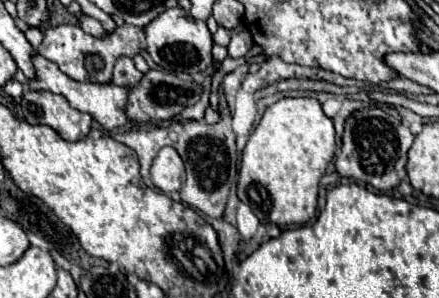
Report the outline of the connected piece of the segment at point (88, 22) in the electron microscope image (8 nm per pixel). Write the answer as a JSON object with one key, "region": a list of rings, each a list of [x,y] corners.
{"region":[[[83,16],[83,18],[79,20],[79,24],[81,24],[81,28],[83,28],[87,34],[91,34],[91,36],[95,36],[95,38],[107,38],[107,36],[109,36],[109,34],[105,32],[105,28],[103,28],[95,18]]]}

